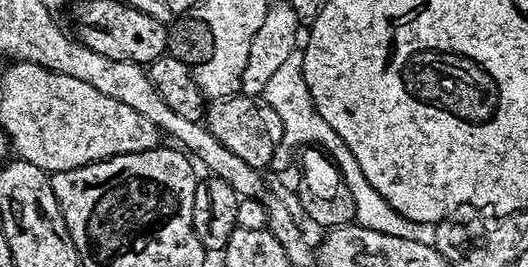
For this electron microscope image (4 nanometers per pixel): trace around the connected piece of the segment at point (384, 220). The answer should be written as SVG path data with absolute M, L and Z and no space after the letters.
M296 50L282 63L273 78L266 83L261 99L264 104L273 106L273 110L277 110L277 118L281 118L283 131L281 142L269 165L272 173L278 174L293 164L291 148L295 148L294 150L302 149L304 146L319 148L327 153L333 163L339 167L345 186L349 186L349 194L353 194L354 223L365 226L369 230L377 230L377 234L393 234L393 238L413 238L413 242L434 244L436 225L413 222L413 218L405 218L405 214L397 214L397 210L393 210L393 206L389 206L389 202L385 202L385 198L381 198L381 194L377 194L377 190L369 186L369 178L365 178L365 173L361 171L357 158L353 158L349 146L341 142L337 130L333 130L333 126L329 126L329 122L325 122L321 114L317 114L317 106L309 94L309 86L305 86L302 51Z

